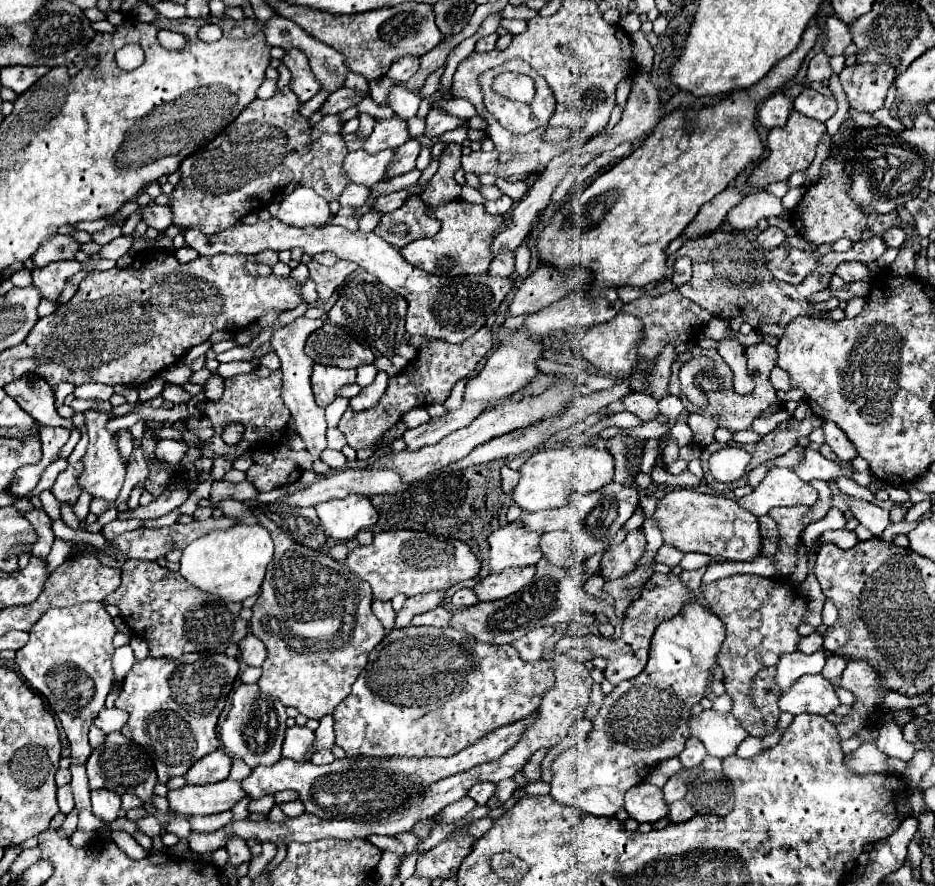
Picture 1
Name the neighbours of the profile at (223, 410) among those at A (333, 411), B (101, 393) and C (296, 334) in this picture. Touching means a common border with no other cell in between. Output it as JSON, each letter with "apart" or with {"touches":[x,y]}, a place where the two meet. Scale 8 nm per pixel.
{"A":"apart","B":"apart","C":{"touches":[282,397]}}

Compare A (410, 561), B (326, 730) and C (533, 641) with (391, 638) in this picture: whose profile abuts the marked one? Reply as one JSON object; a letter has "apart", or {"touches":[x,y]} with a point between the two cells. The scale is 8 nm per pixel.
{"A":"apart","B":{"touches":[333,728]},"C":{"touches":[521,658]}}

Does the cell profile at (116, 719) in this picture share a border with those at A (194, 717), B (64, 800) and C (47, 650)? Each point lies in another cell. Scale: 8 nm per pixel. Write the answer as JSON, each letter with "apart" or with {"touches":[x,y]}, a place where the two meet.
{"A":{"touches":[125,711]},"B":"apart","C":{"touches":[97,714]}}

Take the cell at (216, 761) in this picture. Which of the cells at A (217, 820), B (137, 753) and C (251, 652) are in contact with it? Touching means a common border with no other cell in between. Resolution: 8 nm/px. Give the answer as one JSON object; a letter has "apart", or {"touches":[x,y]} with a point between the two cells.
{"A":"apart","B":"apart","C":"apart"}

